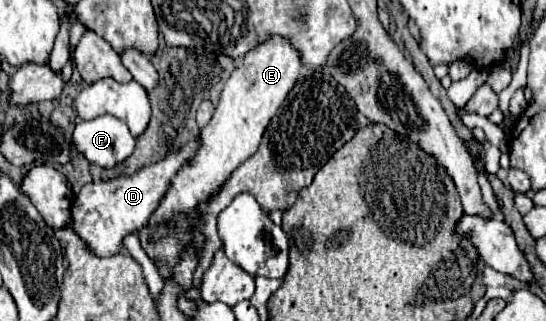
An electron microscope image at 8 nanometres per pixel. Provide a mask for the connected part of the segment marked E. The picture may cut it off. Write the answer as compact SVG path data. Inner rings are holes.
M271 34L265 42L249 50L249 54L245 54L237 62L235 72L227 80L211 122L201 130L201 148L197 156L179 170L169 192L165 194L149 222L171 224L173 216L177 214L193 214L197 204L205 202L221 188L229 174L257 152L269 120L285 102L301 70L303 62L299 50L293 46L291 38L285 38L281 34Z

